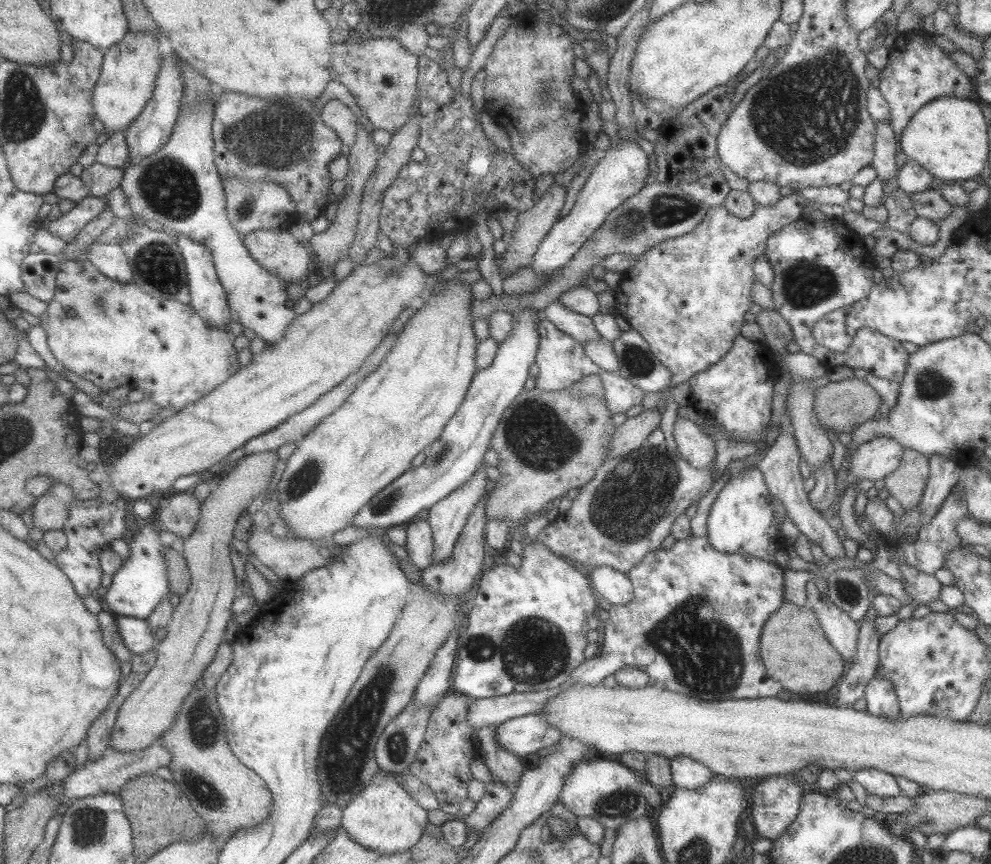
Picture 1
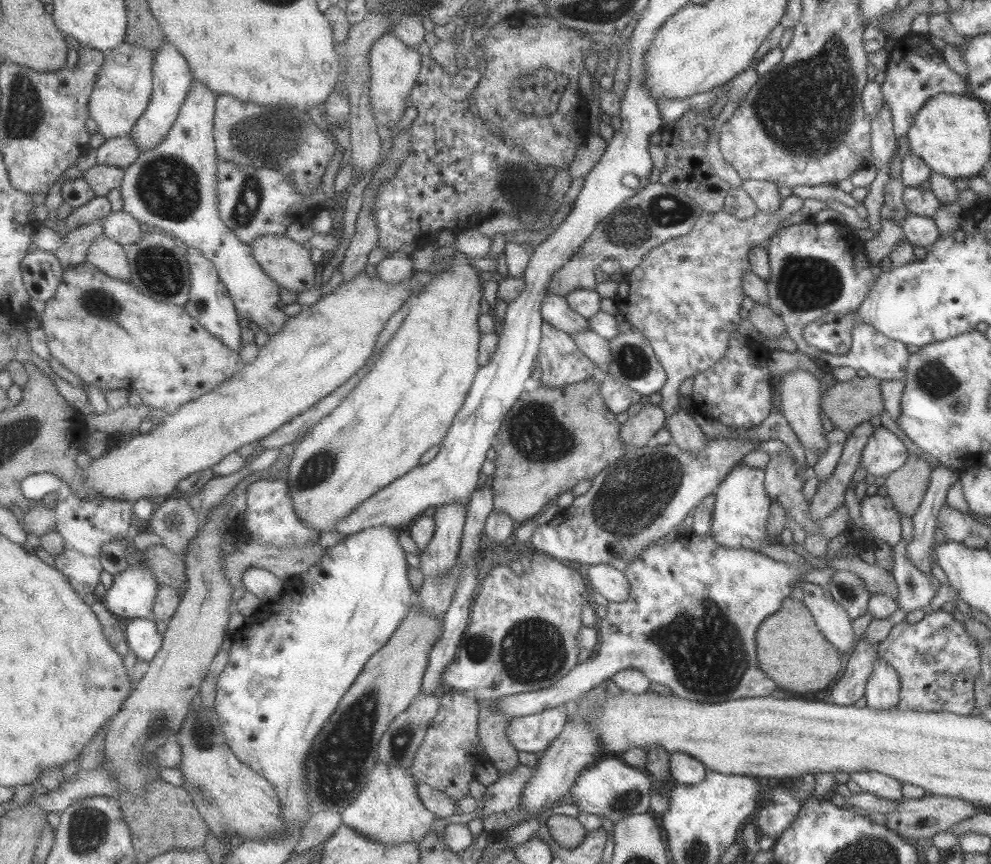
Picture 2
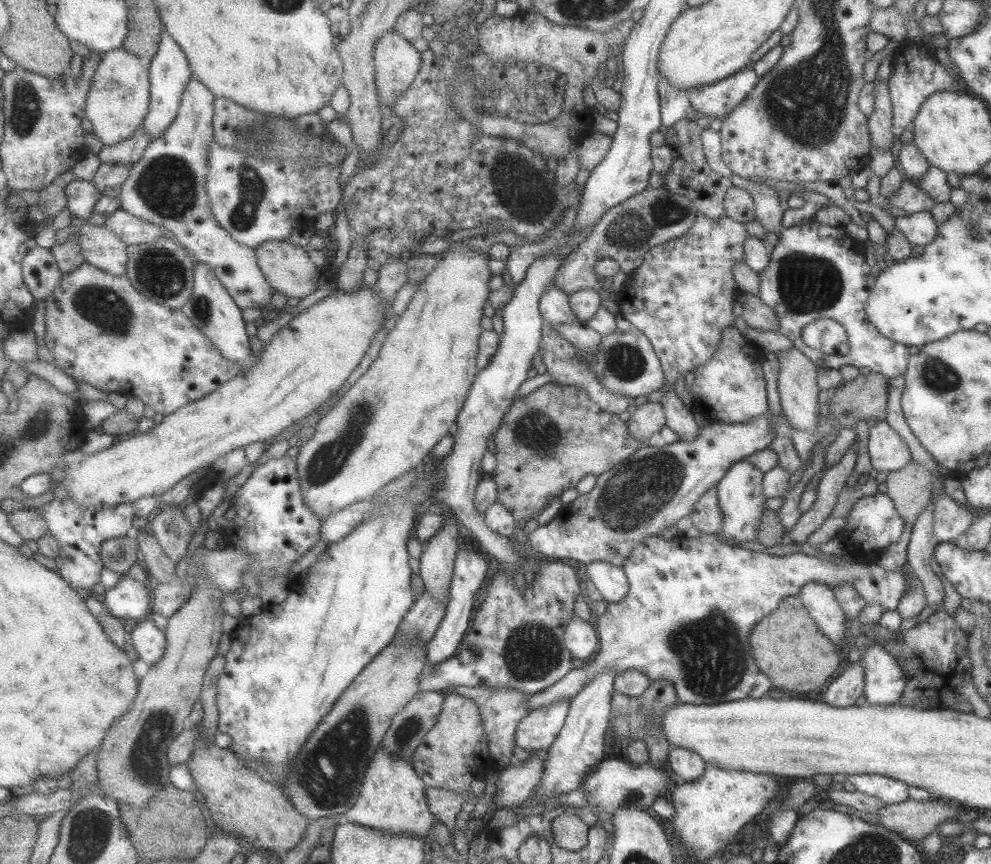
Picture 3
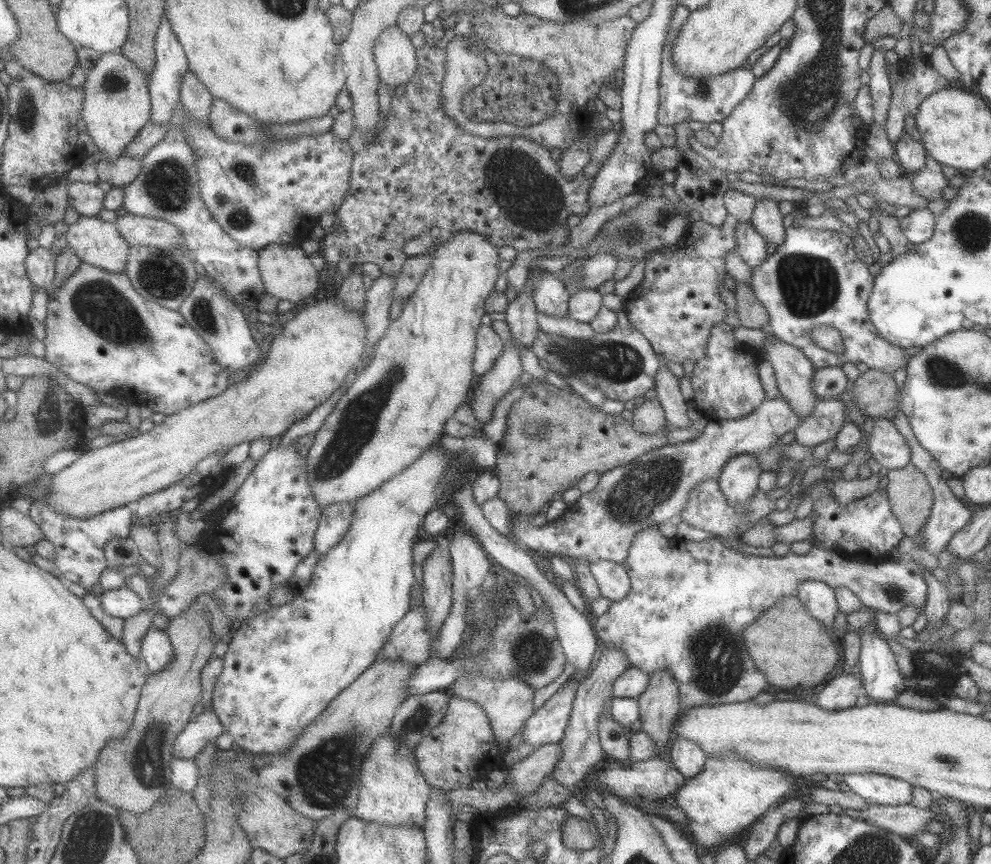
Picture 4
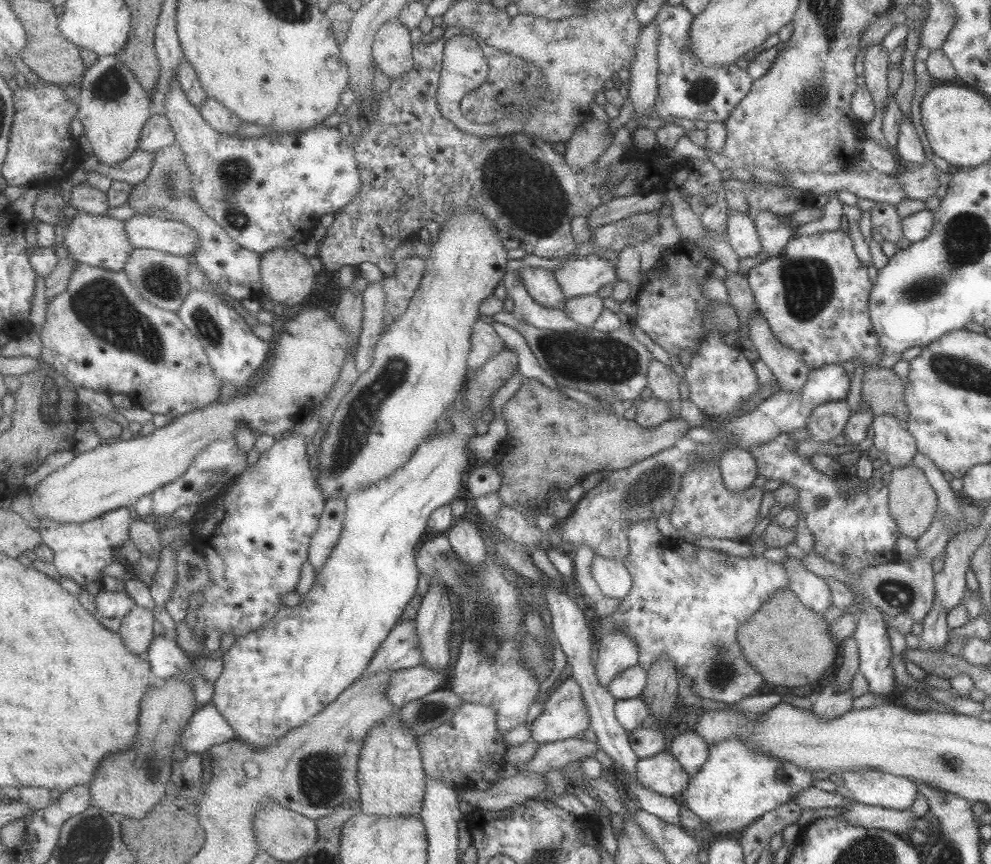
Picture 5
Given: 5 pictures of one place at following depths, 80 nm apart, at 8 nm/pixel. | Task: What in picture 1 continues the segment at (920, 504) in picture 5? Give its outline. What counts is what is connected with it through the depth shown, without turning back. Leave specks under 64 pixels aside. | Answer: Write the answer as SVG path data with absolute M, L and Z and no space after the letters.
M904 449L899 466L884 479L883 487L901 508L918 506L928 477L928 457L911 449Z

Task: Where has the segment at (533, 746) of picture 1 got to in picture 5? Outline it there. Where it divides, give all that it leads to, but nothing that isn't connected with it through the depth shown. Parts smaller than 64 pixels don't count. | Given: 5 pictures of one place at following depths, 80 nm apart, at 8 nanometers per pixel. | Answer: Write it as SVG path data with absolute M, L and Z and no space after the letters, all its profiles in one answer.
M567 675L543 703L543 710L527 726L537 745L577 737L589 725L580 686Z

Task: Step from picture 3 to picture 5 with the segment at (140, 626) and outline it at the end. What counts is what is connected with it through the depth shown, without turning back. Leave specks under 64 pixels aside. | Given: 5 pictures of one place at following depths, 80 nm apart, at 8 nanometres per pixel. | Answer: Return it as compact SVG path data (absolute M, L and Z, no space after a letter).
M165 635L157 636L144 656L150 661L155 677L165 681L179 677L193 687L199 706L210 702L213 694L213 681L205 680L198 674L200 663L195 663L195 660L188 658L179 648L176 640Z

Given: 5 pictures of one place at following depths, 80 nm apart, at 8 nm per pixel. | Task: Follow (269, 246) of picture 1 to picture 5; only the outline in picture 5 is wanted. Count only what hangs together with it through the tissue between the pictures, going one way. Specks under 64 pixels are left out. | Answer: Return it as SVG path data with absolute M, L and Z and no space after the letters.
M277 247L260 255L260 281L262 292L270 298L283 305L299 306L299 303L313 287L316 273L309 265L308 258L301 254L296 248L287 249Z

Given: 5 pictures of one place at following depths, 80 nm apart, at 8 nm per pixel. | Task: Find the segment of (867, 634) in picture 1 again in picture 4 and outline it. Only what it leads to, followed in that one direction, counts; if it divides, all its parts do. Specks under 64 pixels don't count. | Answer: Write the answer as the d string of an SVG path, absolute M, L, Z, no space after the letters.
M845 671L823 683L815 704L825 710L843 710L851 708L861 694L863 688L857 676Z

